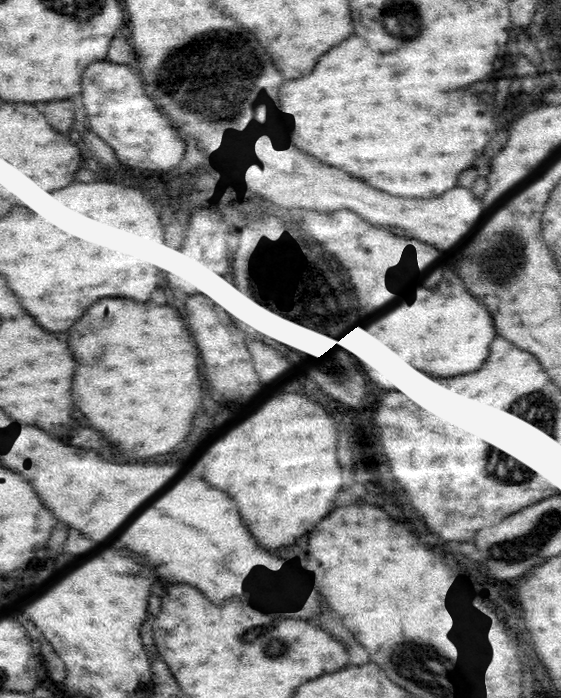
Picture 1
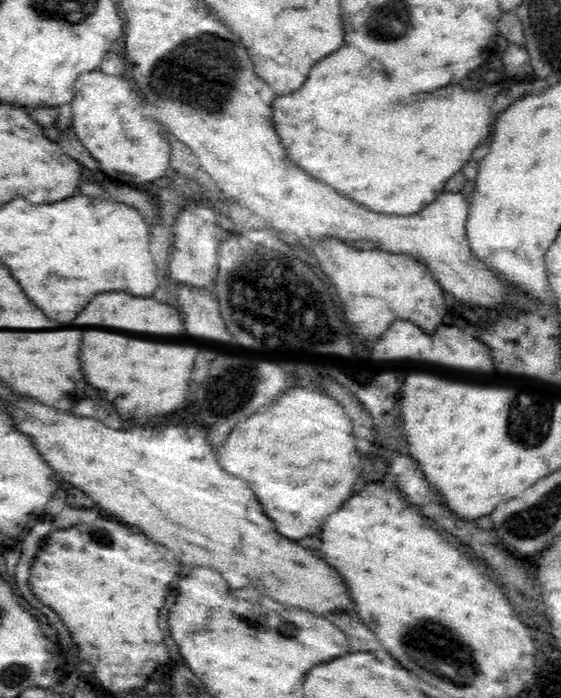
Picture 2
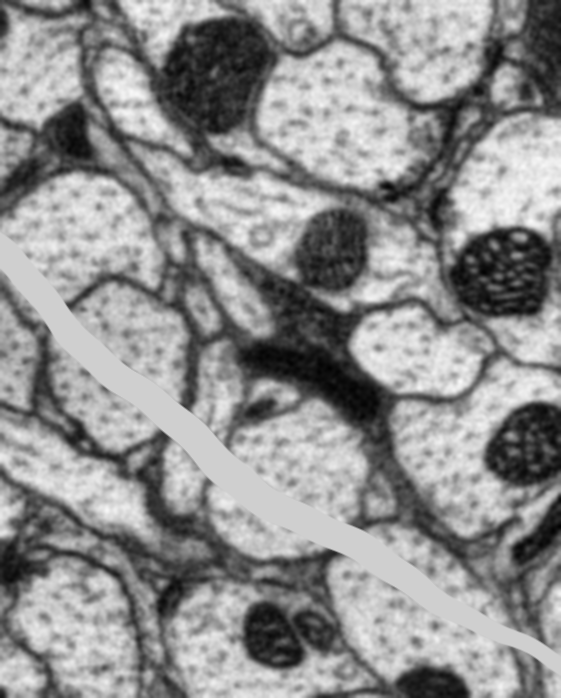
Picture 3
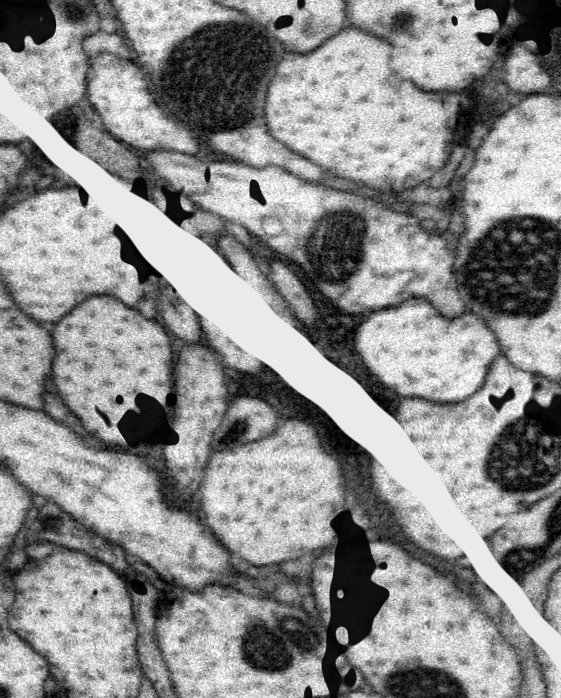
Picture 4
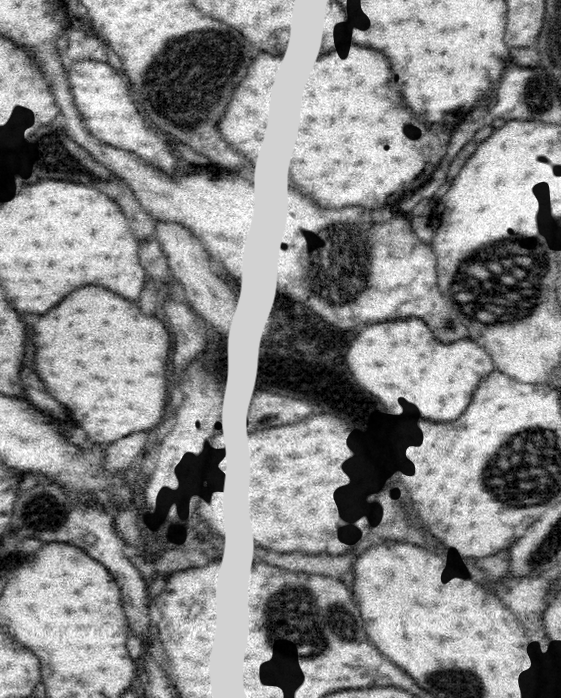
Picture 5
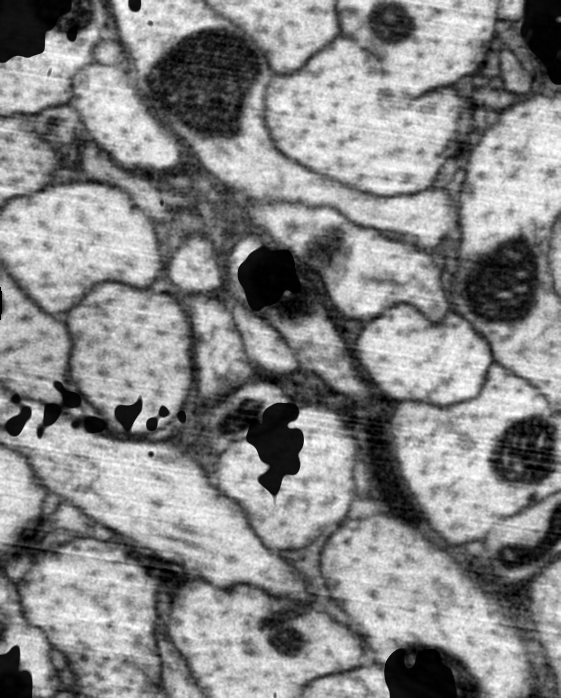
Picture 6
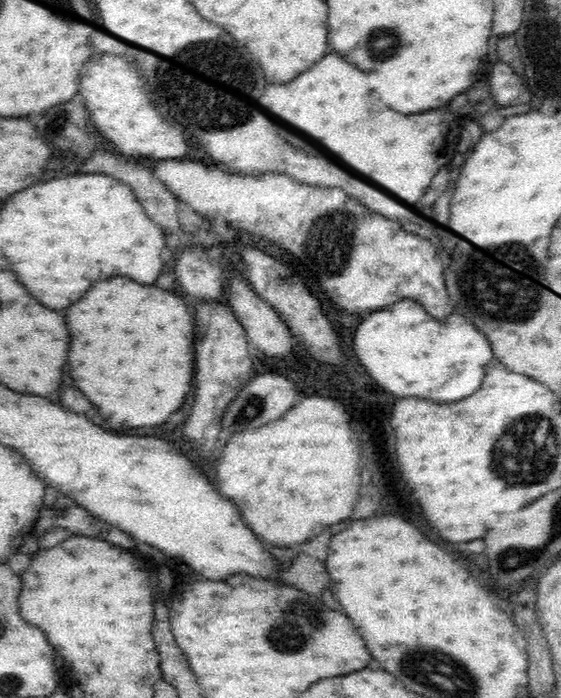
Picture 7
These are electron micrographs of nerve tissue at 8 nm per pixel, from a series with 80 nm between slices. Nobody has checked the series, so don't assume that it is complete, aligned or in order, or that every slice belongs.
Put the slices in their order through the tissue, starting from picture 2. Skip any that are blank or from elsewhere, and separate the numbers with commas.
2, 1, 6, 7, 4, 3, 5

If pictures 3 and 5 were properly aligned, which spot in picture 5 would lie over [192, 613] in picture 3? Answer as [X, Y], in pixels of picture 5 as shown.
[185, 600]

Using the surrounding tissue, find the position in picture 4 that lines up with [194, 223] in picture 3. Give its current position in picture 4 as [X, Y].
[208, 211]

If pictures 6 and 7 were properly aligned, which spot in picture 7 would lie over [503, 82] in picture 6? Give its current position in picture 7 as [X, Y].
[499, 90]

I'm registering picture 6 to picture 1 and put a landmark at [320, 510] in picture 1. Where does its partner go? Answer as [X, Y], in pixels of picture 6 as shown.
[333, 517]

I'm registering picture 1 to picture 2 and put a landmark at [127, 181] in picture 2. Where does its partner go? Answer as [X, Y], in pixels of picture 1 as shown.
[137, 169]

